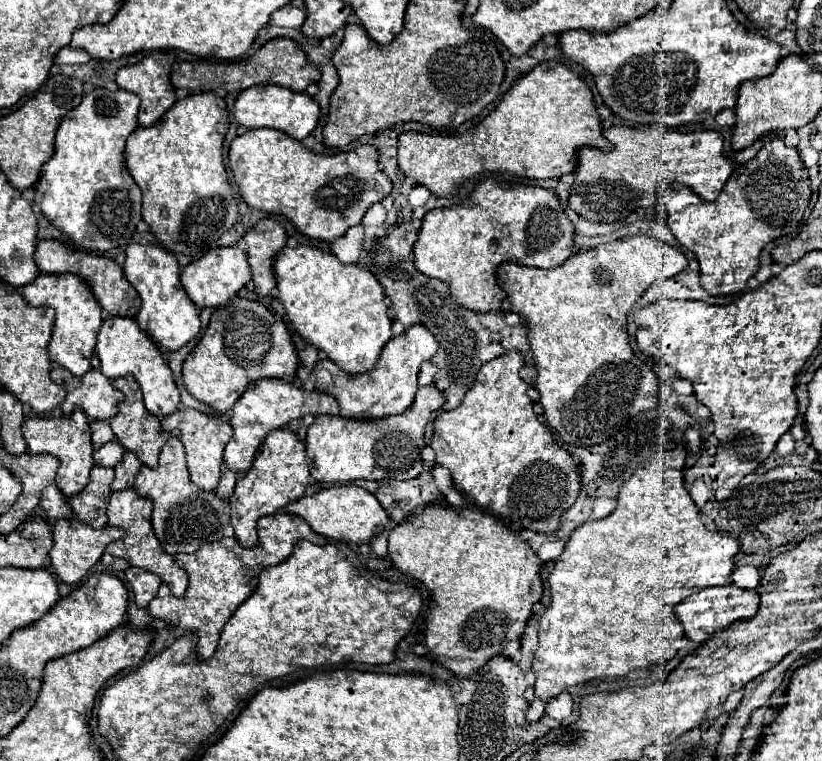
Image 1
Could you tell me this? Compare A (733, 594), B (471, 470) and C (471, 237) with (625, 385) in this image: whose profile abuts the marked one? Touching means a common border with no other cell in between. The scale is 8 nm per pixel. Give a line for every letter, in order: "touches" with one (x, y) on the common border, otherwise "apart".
A: apart
B: touches (554, 434)
C: touches (526, 266)

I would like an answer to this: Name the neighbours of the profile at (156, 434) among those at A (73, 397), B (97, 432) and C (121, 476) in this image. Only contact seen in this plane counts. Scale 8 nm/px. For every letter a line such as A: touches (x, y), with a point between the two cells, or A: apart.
A: touches (121, 402)
B: touches (112, 429)
C: touches (136, 454)

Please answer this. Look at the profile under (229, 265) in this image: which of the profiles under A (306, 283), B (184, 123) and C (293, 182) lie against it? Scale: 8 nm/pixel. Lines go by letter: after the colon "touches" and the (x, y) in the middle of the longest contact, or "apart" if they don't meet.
A: apart
B: touches (204, 253)
C: apart

